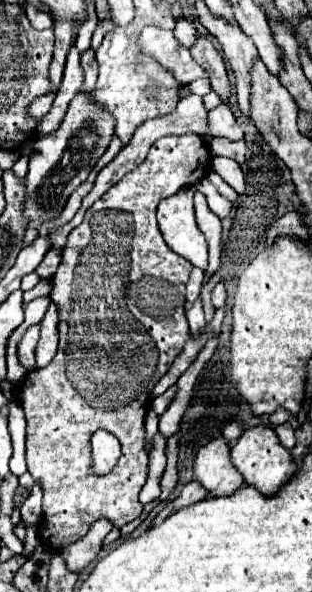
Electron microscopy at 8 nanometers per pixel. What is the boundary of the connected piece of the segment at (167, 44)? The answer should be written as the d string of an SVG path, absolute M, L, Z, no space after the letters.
M147 26L139 40L137 40L141 54L155 58L163 68L171 70L173 78L177 82L189 84L197 78L205 78L205 70L197 66L197 62L191 58L189 50L181 46L181 42L175 38L173 30L163 30L159 26Z

